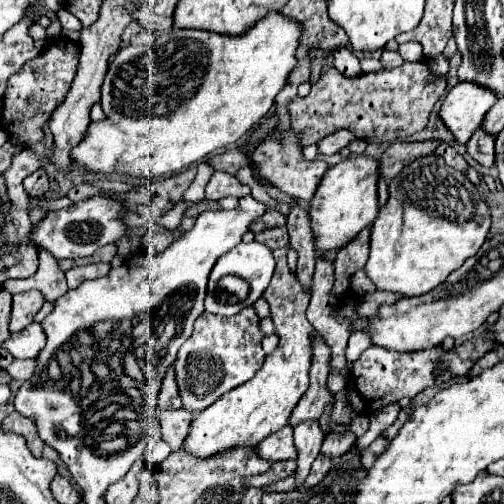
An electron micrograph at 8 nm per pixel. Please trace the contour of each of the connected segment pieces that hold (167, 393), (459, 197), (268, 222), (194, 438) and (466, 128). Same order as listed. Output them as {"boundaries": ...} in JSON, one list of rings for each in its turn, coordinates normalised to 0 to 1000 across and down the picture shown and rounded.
{"boundaries":[[[[335,730],[331,746],[323,754],[323,766],[319,766],[319,782],[315,782],[315,813],[327,813],[335,806],[335,794],[351,782],[355,782],[355,774],[351,774],[347,742],[343,742],[343,730]]],[[[851,306],[819,317],[772,361],[772,397],[752,413],[752,429],[736,448],[736,492],[732,516],[724,524],[728,552],[748,567],[748,575],[784,579],[796,587],[835,587],[855,571],[867,571],[887,556],[887,548],[911,532],[927,512],[958,488],[974,448],[970,413],[958,401],[942,365],[927,349],[883,325],[875,310]]],[[[530,417],[530,425],[522,425],[518,437],[506,437],[506,444],[498,444],[498,460],[518,460],[522,452],[538,452],[538,448],[565,448],[569,444],[569,429],[558,425],[554,417]]],[[[569,492],[542,496],[542,508],[550,516],[550,532],[522,591],[538,607],[546,659],[554,659],[554,687],[526,710],[518,734],[490,762],[462,770],[458,778],[450,778],[450,786],[438,786],[427,802],[419,802],[419,810],[407,810],[383,829],[371,873],[363,877],[359,893],[387,909],[415,909],[427,905],[431,897],[458,893],[470,885],[506,889],[514,873],[569,845],[585,802],[613,770],[613,726],[617,726],[613,663],[621,659],[621,647],[605,631],[605,615],[613,607],[617,587],[573,540]]],[[[911,163],[879,194],[871,234],[895,258],[903,278],[923,286],[935,274],[935,262],[954,250],[958,230],[982,202],[986,190],[974,179],[950,175],[946,167]]]]}

